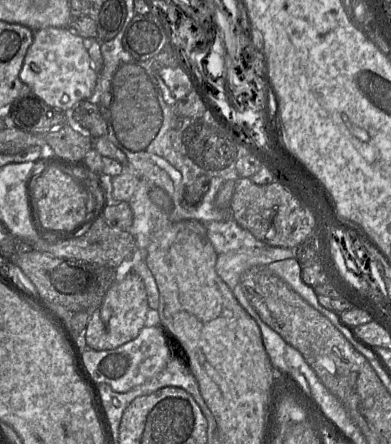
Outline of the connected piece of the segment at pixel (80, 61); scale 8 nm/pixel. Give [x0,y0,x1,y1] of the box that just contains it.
[19,27,98,111]

